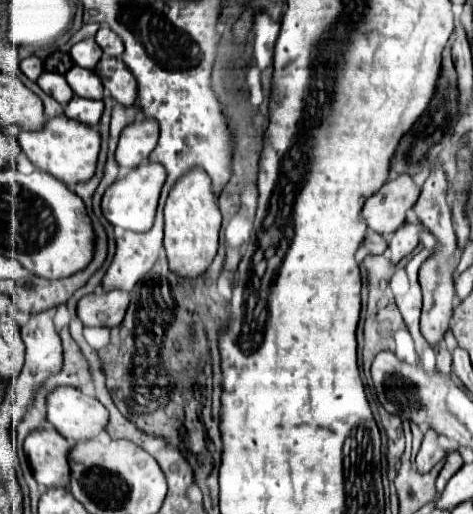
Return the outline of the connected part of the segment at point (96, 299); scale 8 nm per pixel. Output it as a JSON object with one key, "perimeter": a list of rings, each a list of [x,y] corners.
{"perimeter":[[[122,290],[94,292],[78,302],[78,318],[84,326],[106,326],[114,328],[122,322],[128,308],[130,296]]]}

